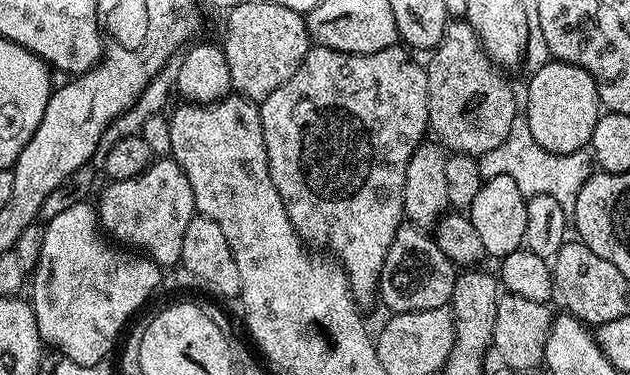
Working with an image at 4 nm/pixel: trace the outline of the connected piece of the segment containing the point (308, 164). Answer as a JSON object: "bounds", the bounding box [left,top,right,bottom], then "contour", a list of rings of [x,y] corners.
{"bounds":[260,44,428,300],"contour":[[[314,44],[296,68],[296,76],[260,104],[268,168],[272,184],[284,200],[288,220],[303,243],[325,248],[337,258],[346,269],[350,293],[358,300],[375,297],[384,256],[388,256],[392,236],[404,222],[404,172],[408,172],[412,152],[428,134],[426,67],[409,56],[398,44],[371,54],[345,54]]]}

